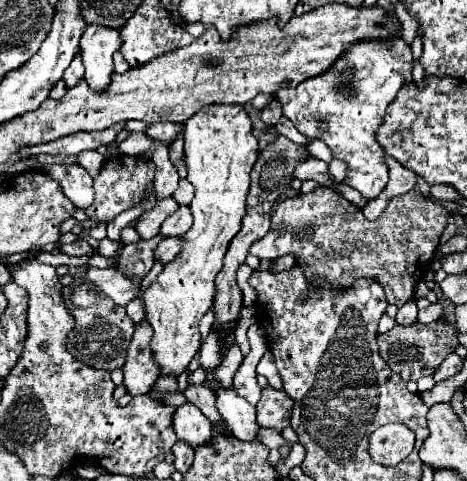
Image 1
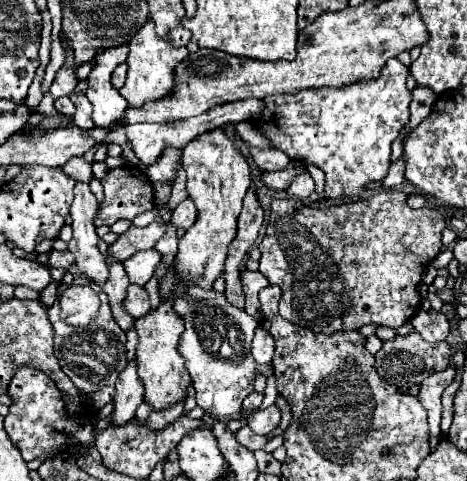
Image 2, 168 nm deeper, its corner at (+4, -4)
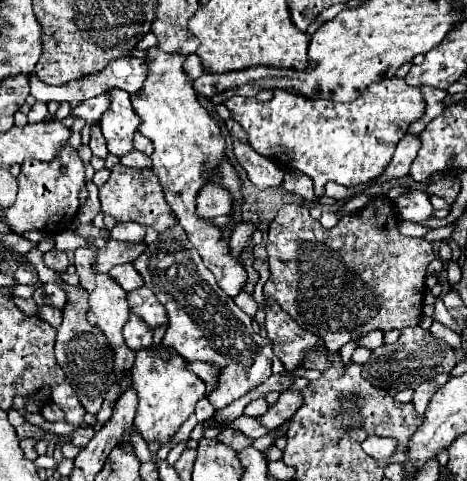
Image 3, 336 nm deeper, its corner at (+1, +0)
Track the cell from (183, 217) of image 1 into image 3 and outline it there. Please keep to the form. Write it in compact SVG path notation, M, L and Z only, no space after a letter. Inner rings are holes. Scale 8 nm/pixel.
M206 184L202 188L202 192L198 194L196 210L204 218L216 218L222 214L230 214L232 204L234 204L234 200L228 190L220 188L220 184Z

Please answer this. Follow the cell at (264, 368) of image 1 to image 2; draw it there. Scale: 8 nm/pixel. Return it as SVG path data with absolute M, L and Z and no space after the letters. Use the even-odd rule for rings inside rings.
M279 394L279 396L277 396L277 400L275 400L275 406L277 406L277 408L281 408L283 418L281 418L281 426L279 426L277 430L273 430L273 434L267 434L269 438L273 438L273 436L277 436L277 434L285 432L285 428L287 428L287 426L289 426L289 422L291 422L291 408L289 408L287 400L285 400L281 394Z

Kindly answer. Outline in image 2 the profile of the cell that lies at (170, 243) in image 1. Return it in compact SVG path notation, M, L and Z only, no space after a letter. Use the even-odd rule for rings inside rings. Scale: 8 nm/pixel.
M155 248L145 250L145 252L137 252L131 258L127 258L123 262L123 266L125 266L125 272L129 276L129 282L145 286L149 282L149 278L153 276L159 260L161 260L161 254Z

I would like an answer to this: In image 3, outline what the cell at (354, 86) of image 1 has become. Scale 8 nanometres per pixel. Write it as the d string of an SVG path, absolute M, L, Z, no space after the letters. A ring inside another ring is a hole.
M386 78L382 82L370 84L360 98L354 102L338 104L332 100L310 100L304 96L294 96L286 90L274 90L274 98L270 102L258 102L256 98L232 96L224 100L226 108L232 112L232 118L246 130L248 144L262 156L274 160L282 168L300 170L314 182L314 194L324 196L326 182L336 182L344 186L356 186L376 178L384 166L392 160L396 144L406 134L408 126L418 120L426 108L424 96L420 88L408 86L402 78Z

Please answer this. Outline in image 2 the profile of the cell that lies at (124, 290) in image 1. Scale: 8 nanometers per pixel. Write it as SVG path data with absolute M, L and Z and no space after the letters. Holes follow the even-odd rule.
M129 284L127 294L125 294L125 312L129 312L133 318L141 318L149 310L151 306L149 306L149 296L145 288L137 284Z

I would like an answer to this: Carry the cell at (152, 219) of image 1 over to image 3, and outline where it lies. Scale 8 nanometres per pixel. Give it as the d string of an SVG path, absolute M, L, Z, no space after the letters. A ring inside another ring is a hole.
M108 240L104 248L96 252L96 262L94 270L96 272L108 272L110 268L126 262L134 262L142 252L146 250L144 242L128 246L128 242L118 242L118 240Z

